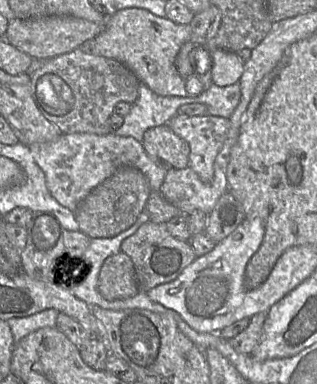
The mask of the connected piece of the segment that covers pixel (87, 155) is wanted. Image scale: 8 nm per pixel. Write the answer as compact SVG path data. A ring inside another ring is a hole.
M114 132L106 135L61 134L53 141L34 143L29 149L45 174L46 186L51 195L73 212L94 188L120 167L131 166L139 169L146 176L152 192L160 192L167 172L167 169L150 158L141 142L133 137L116 135Z

